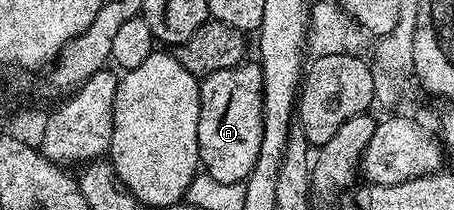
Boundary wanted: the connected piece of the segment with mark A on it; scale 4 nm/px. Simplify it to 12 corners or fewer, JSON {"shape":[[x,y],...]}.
{"shape":[[260,64],[200,82],[199,165],[245,182],[263,143]]}

